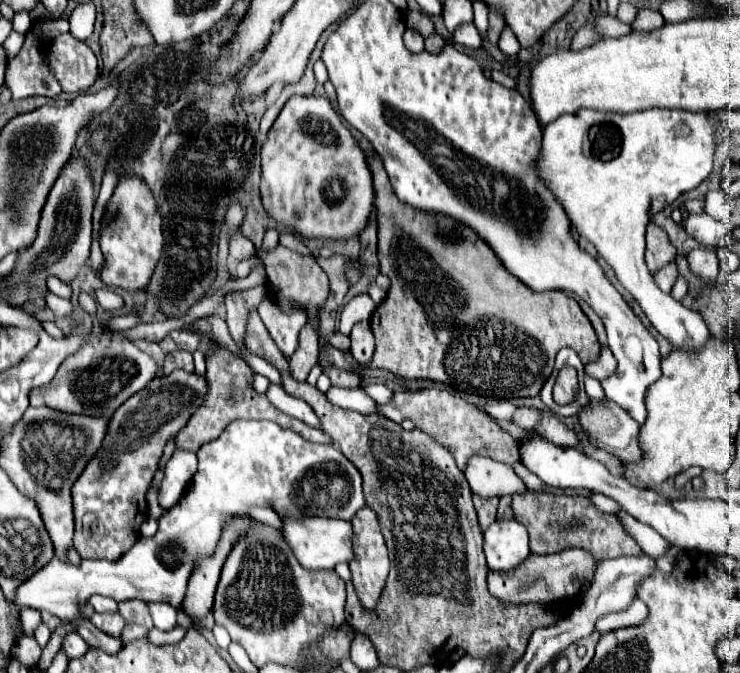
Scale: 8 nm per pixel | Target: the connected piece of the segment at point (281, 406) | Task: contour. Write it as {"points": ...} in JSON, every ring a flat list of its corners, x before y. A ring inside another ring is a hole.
{"points":[[269,384,269,388,267,388,267,394,265,394,267,398,269,398,269,402,277,408,277,410,281,410,283,414,289,414,289,416,293,416,293,418,297,418,297,420,301,420,301,422,305,422,307,426,315,426,315,428,321,428,321,424,319,424,319,418,315,416,315,412,313,412,313,408,305,402,305,400,299,400,299,398,295,398,295,396,291,396,291,394,287,394,285,390,283,390,283,386,279,386,279,384]]}

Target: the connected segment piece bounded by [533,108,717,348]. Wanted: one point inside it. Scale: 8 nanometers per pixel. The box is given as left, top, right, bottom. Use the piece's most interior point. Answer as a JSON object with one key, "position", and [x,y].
{"position":[610,185]}

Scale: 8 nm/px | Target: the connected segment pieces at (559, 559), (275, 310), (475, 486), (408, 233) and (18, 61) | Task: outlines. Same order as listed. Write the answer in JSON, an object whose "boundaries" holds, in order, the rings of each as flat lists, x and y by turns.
{"boundaries":[[[567,548,555,554,529,554,529,558,511,572,489,572,489,592,505,602,511,604,527,604,527,602,559,602,565,598,581,596,595,572,597,562,581,548]],[[265,296,259,304,259,316,271,338,275,340,277,348,283,352,285,358,289,358,299,346,299,332,305,326,307,316,301,310,295,310,291,314,281,312,281,308,269,296]],[[481,456,469,460,465,478,473,494,479,494,483,498,499,498,505,494,519,494,527,490,523,480,513,472,511,466]],[[371,152,367,154,367,162,369,162,369,170,373,176,373,188,375,188,375,208,377,208,377,256,379,256,379,272,385,274,391,280,387,298,377,306,375,316,373,316,373,334,375,334,375,358,371,362,371,368,385,368,389,372,393,372,397,378,403,380,417,380,417,378,425,378,425,380,435,380,441,384,451,386,453,390,461,390,467,394,475,394,475,396,485,396,485,398,497,398,497,400,513,400,513,398,521,398,521,396,537,396,539,390,543,388,545,380,549,378,551,370,553,370,553,362,555,362,555,354,557,350,561,350,563,346,573,348,583,364,593,362,599,356,599,348,601,344,597,342,595,330,589,322,589,318,583,314,583,310,579,308,577,300,567,296,565,292,533,292,531,288,527,288,523,282,519,282,517,278,513,278,505,266,499,262,499,258,495,256,495,252,465,224,443,216,443,214,429,214,429,212,419,212,411,206,397,206,395,212,387,214,387,174,383,170,383,162,381,158]],[[19,52,17,58,13,58,7,64,5,74,7,86,13,92,13,98,27,98,27,96,55,96,61,92,59,82,53,78,53,74,47,70,43,62,41,52]]]}

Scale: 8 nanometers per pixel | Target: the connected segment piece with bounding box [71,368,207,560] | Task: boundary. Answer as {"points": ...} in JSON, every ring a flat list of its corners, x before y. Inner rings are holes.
{"points":[[177,368,169,376,153,378,147,388,115,410,101,448,71,488,75,514,73,546,81,558,117,560,139,540,139,526,149,518,145,494,159,468,163,450,187,426,191,414,203,406,205,396,207,378]]}

